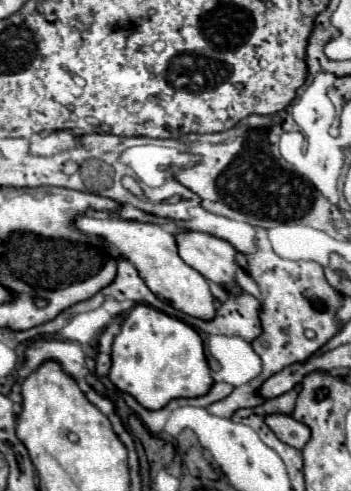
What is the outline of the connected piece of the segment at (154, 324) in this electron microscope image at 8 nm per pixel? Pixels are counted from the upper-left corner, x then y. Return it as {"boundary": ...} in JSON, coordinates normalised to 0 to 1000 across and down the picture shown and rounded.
{"boundary":[[[385,621],[316,707],[316,780],[385,809],[413,833],[464,833],[493,813],[573,809],[601,784],[601,756],[578,719],[578,695],[533,658],[493,650],[425,621]]]}

